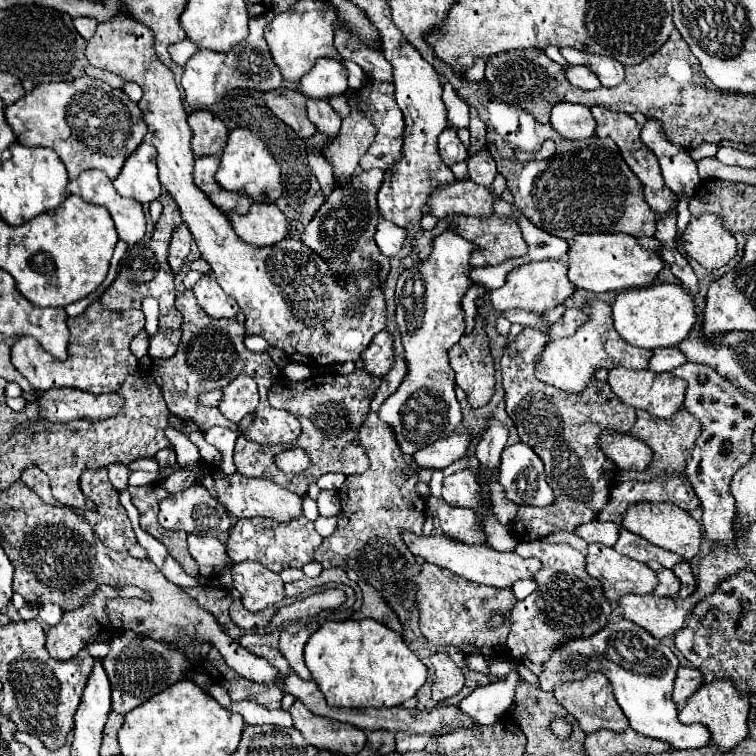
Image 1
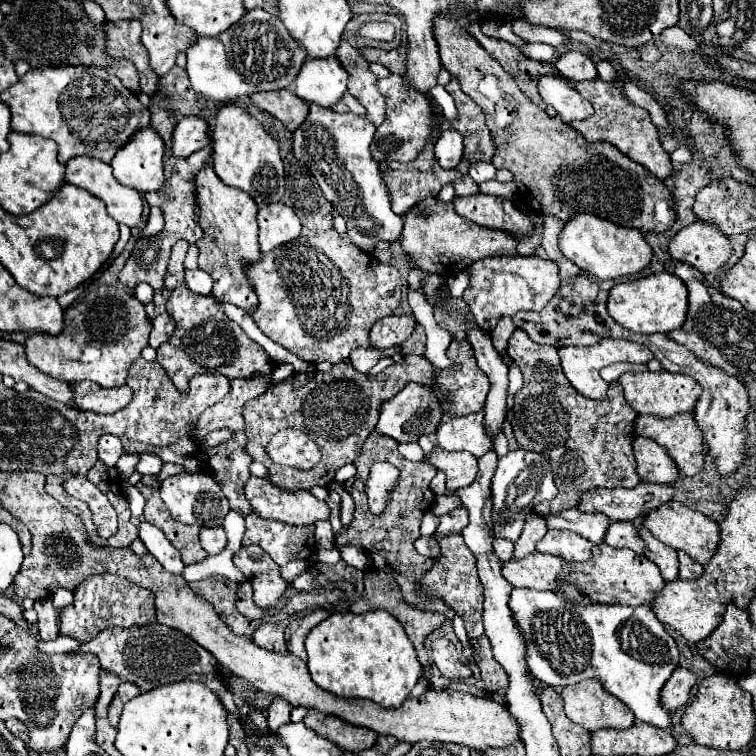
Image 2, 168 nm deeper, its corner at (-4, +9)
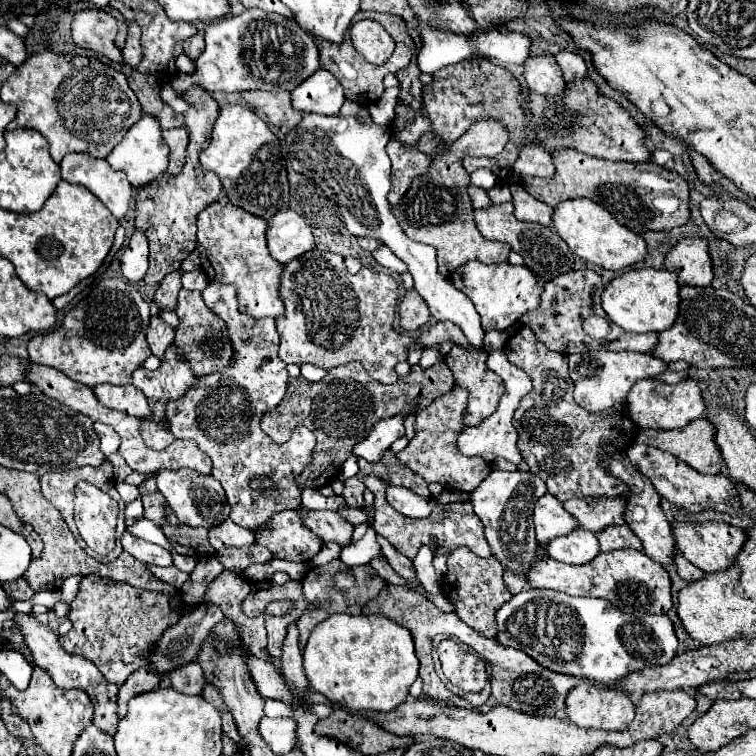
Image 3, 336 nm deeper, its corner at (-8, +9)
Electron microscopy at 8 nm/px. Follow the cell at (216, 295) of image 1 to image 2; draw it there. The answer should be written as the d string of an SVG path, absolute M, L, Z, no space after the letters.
M210 165L202 167L196 177L196 195L198 195L198 213L196 221L200 223L204 237L196 243L200 249L200 269L214 279L212 295L218 301L232 303L248 313L256 311L258 297L244 273L246 265L260 261L262 251L258 247L258 223L256 213L258 205L240 189L224 185Z

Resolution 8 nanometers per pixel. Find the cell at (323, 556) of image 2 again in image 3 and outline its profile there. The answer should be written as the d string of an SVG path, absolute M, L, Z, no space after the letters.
M370 525L370 529L366 531L366 535L356 541L356 543L350 543L342 549L340 553L340 561L348 567L356 567L356 565L364 565L364 563L370 563L370 559L374 559L376 555L380 555L380 545L376 541L376 533Z

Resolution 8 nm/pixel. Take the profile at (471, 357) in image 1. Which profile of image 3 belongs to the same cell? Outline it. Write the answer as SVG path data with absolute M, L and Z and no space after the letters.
M456 345L446 355L446 365L452 369L456 385L468 391L468 405L466 405L466 413L464 413L466 425L478 425L482 419L492 415L492 411L496 411L496 405L504 393L502 379L486 367L486 357L488 357L488 353L476 353L476 349L468 349L468 347L460 347L460 345Z

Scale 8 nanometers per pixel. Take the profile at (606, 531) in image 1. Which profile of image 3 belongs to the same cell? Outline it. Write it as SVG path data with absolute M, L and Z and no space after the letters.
M550 493L540 497L540 501L536 503L532 521L536 525L536 539L542 545L546 545L554 537L562 537L578 529L576 517L572 517L572 513L568 513L564 505Z

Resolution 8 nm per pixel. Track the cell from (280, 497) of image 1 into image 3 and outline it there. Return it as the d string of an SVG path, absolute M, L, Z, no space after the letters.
M298 507L302 515L304 525L316 533L322 541L336 541L340 545L348 545L354 527L342 519L338 513L334 511L316 511L316 509L306 509L306 507Z

